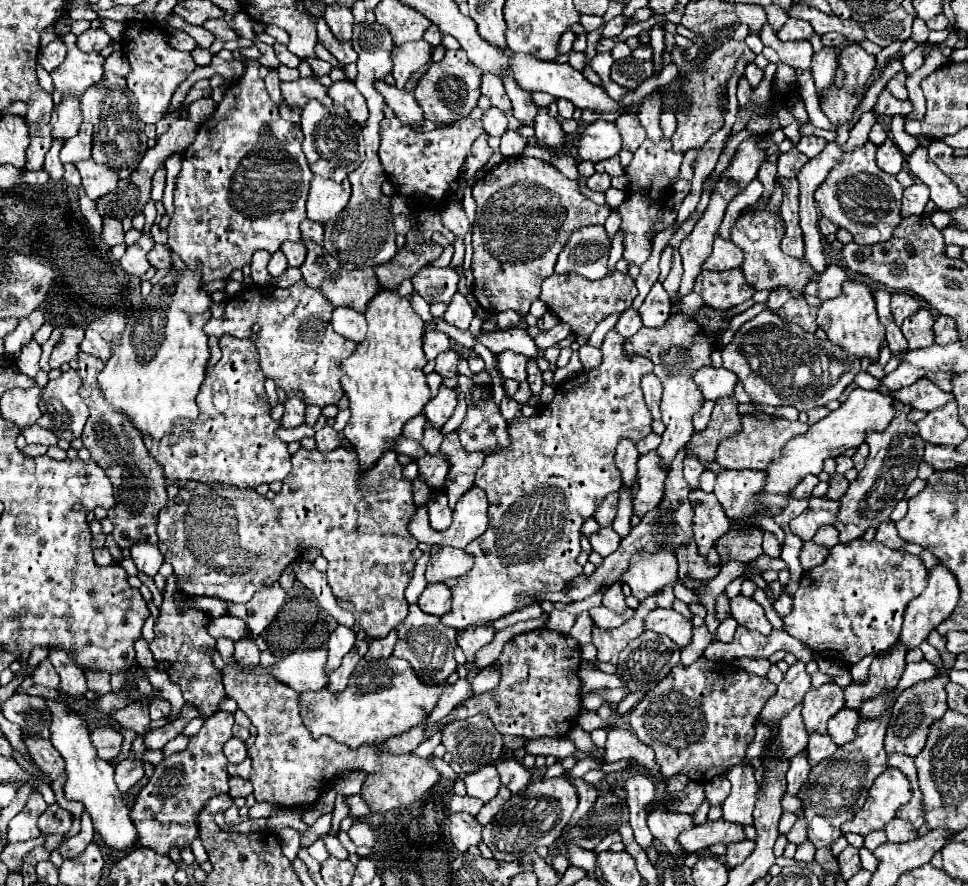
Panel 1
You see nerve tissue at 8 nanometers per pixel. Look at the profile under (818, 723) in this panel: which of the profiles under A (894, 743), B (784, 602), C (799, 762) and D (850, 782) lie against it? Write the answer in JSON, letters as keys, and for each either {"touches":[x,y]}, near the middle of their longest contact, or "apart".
{"A":"apart","B":"apart","C":"apart","D":"apart"}

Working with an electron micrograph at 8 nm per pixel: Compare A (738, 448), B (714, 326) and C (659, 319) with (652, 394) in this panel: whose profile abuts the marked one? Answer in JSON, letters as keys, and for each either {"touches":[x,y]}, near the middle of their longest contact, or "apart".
{"A":"apart","B":{"touches":[661,393]},"C":"apart"}

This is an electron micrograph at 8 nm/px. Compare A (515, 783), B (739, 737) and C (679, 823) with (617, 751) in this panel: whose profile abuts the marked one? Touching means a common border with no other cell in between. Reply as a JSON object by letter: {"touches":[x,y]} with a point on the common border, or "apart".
{"A":"apart","B":{"touches":[650,747]},"C":"apart"}

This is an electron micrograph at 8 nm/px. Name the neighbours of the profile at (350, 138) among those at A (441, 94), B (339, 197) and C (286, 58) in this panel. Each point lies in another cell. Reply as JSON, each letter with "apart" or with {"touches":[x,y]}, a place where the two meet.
{"A":"apart","B":{"touches":[330,179]},"C":"apart"}

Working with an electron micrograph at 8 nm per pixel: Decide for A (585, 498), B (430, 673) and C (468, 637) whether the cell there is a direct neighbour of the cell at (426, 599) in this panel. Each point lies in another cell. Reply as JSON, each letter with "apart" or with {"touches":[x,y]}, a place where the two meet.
{"A":{"touches":[451,603]},"B":{"touches":[426,612]},"C":"apart"}

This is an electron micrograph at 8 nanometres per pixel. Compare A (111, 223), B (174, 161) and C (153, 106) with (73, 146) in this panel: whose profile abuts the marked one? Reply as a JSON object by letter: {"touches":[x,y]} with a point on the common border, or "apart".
{"A":"apart","B":"apart","C":"apart"}

